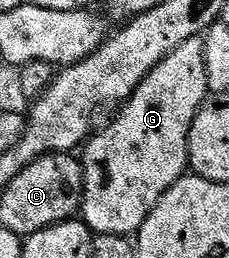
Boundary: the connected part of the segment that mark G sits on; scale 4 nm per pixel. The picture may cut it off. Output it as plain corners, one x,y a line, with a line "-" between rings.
203,38
186,41
186,45
178,45
174,53
166,56
160,64
150,72
146,78
136,86
136,92
119,108
120,116
105,129
104,132
93,134
88,142
83,144
82,166
84,169
84,202
82,204
82,222
96,235
123,235
132,237
140,230
140,226
146,221
146,217
158,205
158,201
168,190
170,190
180,179
183,179
188,166
188,138
192,122
200,107
209,98
210,92
206,85
206,61
204,60
204,40

